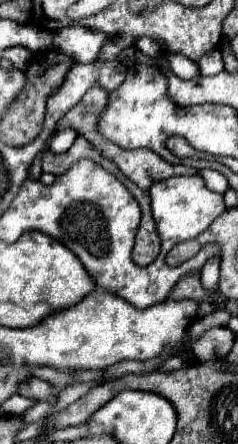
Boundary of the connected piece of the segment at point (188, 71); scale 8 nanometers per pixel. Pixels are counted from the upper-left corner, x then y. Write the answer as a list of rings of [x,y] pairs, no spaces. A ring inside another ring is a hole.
[[[168,53],[165,58],[167,58],[167,64],[169,64],[169,68],[171,68],[171,72],[173,72],[175,76],[185,78],[185,80],[195,78],[195,74],[199,76],[197,64],[195,64],[193,60],[189,60],[187,56],[179,53]]]

